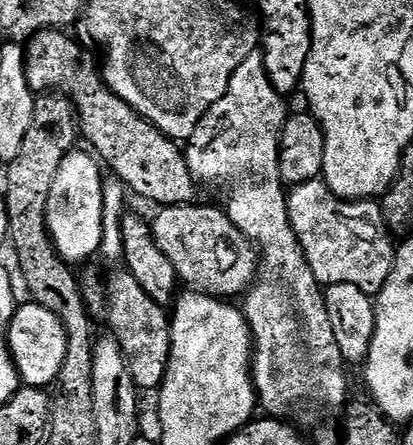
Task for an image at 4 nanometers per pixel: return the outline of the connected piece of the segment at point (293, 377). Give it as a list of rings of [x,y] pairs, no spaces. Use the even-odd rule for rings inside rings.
[[[250,54],[246,57],[246,61],[242,61],[242,65],[238,65],[238,69],[234,69],[226,93],[215,105],[208,109],[202,117],[202,121],[198,121],[194,133],[186,141],[186,158],[193,180],[200,185],[203,185],[203,183],[217,183],[220,187],[228,187],[228,204],[226,204],[228,217],[232,224],[258,248],[258,270],[256,272],[256,278],[253,279],[252,286],[248,288],[246,294],[243,296],[242,310],[244,312],[244,320],[248,323],[248,330],[252,333],[254,344],[252,353],[252,383],[256,386],[256,398],[258,400],[259,410],[268,417],[292,417],[288,415],[298,414],[300,408],[306,411],[336,411],[340,406],[342,406],[341,408],[345,406],[344,398],[348,395],[348,383],[344,377],[346,364],[342,353],[338,349],[338,341],[334,337],[334,325],[330,325],[330,313],[326,313],[322,284],[316,280],[314,273],[310,269],[310,265],[306,261],[304,250],[294,233],[292,222],[288,216],[288,201],[285,188],[280,188],[280,183],[282,184],[279,163],[280,144],[282,142],[285,122],[290,115],[290,110],[288,111],[288,107],[284,103],[287,103],[285,96],[279,95],[268,79],[268,74],[264,68],[263,54]]]

